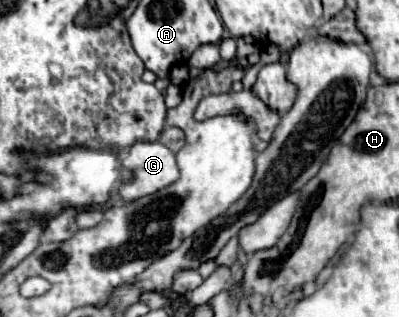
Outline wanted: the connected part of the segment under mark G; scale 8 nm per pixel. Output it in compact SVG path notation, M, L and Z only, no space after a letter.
M136 141L122 159L122 167L132 171L132 177L120 183L124 201L156 193L178 179L176 155L160 141Z

